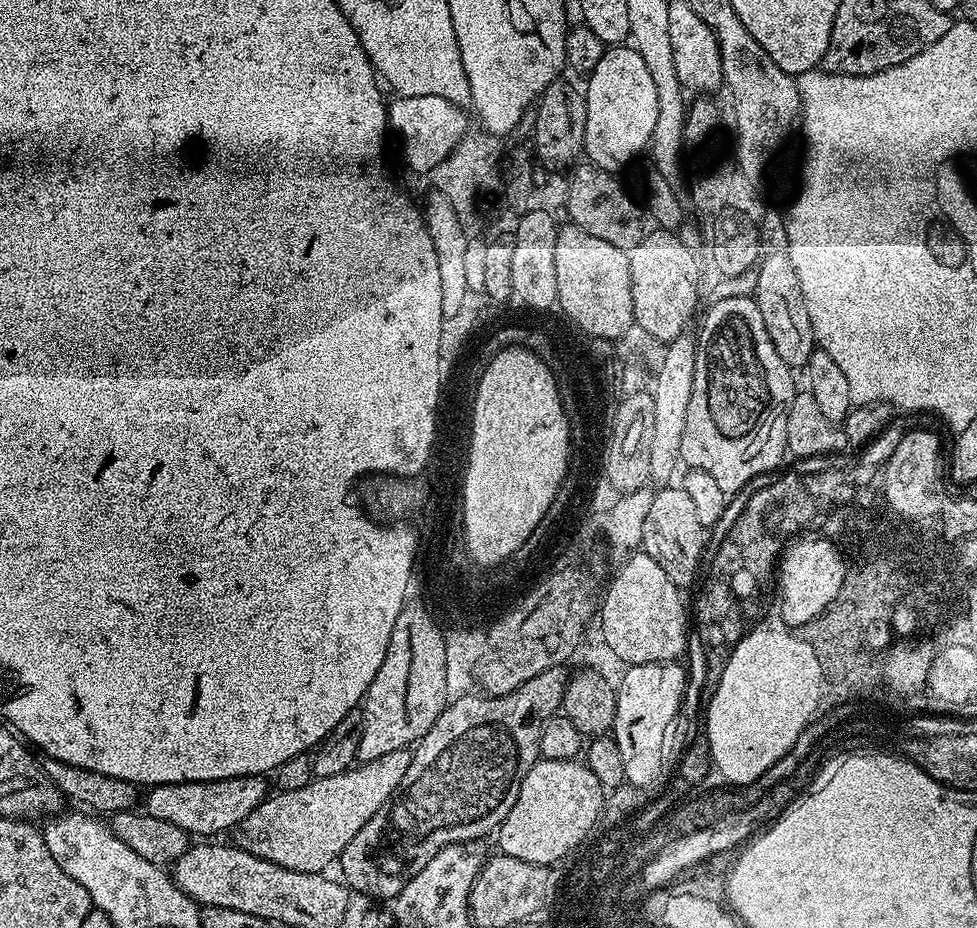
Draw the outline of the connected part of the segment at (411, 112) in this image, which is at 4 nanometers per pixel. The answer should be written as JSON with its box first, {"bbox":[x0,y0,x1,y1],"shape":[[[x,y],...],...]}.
{"bbox":[386,94,468,174],"shape":[[[400,94],[392,99],[386,106],[388,124],[391,133],[395,134],[398,140],[400,154],[410,169],[427,174],[447,158],[465,134],[468,119],[463,113],[464,110],[440,95]]]}

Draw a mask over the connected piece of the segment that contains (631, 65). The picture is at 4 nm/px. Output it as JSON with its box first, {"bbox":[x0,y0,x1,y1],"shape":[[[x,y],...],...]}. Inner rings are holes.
{"bbox":[584,46,658,173],"shape":[[[612,46],[602,54],[598,66],[587,73],[586,87],[586,126],[584,127],[584,151],[587,159],[597,168],[619,173],[640,151],[649,147],[654,126],[658,122],[658,90],[654,90],[654,81],[642,56],[632,46]]]}

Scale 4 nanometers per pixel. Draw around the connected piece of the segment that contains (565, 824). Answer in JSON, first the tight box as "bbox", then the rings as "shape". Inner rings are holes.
{"bbox":[498,759,606,864],"shape":[[[539,759],[536,765],[522,778],[518,798],[506,814],[506,818],[499,826],[498,837],[500,836],[499,851],[510,858],[518,858],[522,862],[530,864],[543,864],[545,860],[552,860],[560,856],[564,849],[572,847],[580,836],[584,835],[585,829],[592,822],[592,817],[601,815],[604,808],[606,790],[590,774],[587,764],[576,760],[546,760]]]}

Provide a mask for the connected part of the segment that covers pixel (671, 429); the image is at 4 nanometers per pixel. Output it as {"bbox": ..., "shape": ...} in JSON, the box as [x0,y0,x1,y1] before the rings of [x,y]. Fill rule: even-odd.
{"bbox":[650,334,696,486],"shape":[[[685,334],[669,343],[660,360],[660,369],[654,372],[651,392],[657,396],[656,440],[650,442],[650,481],[653,485],[664,486],[681,463],[682,430],[686,430],[686,406],[690,406],[690,390],[694,382],[696,365],[696,336]]]}

